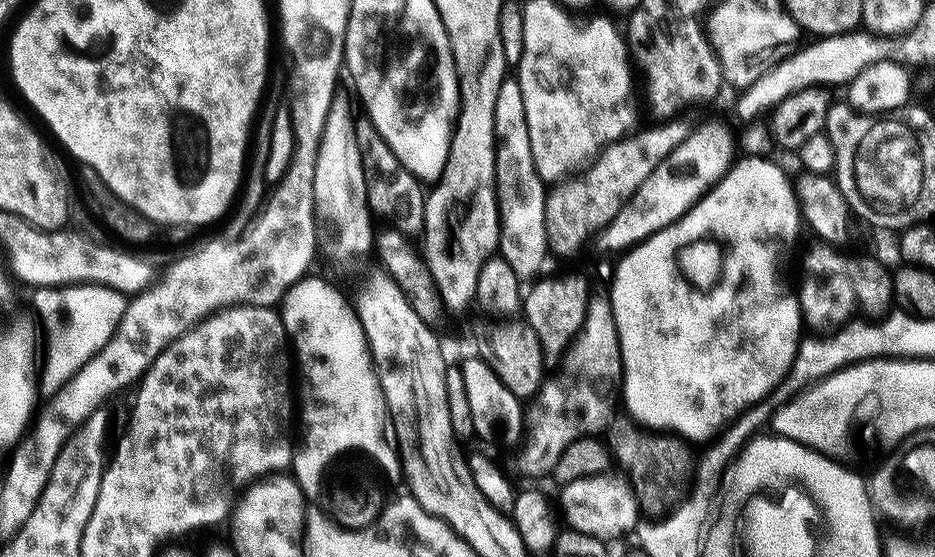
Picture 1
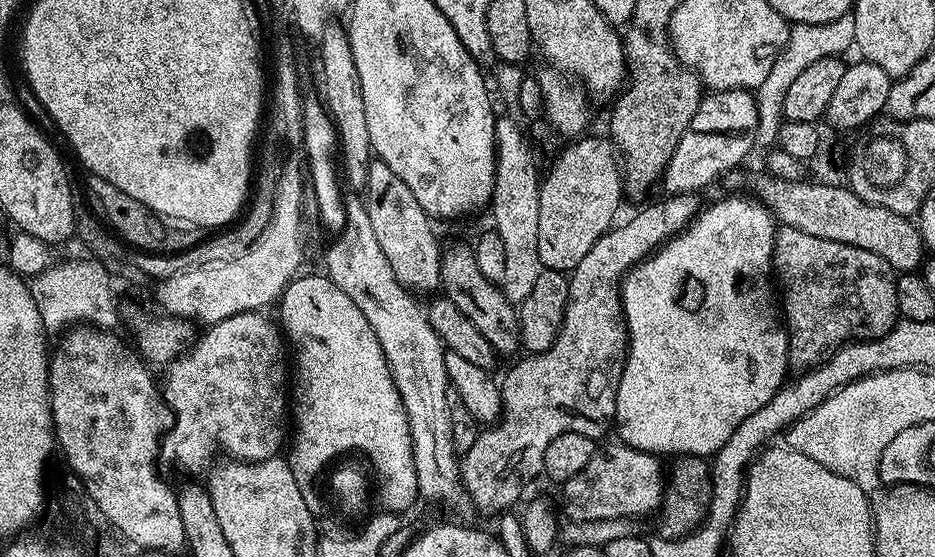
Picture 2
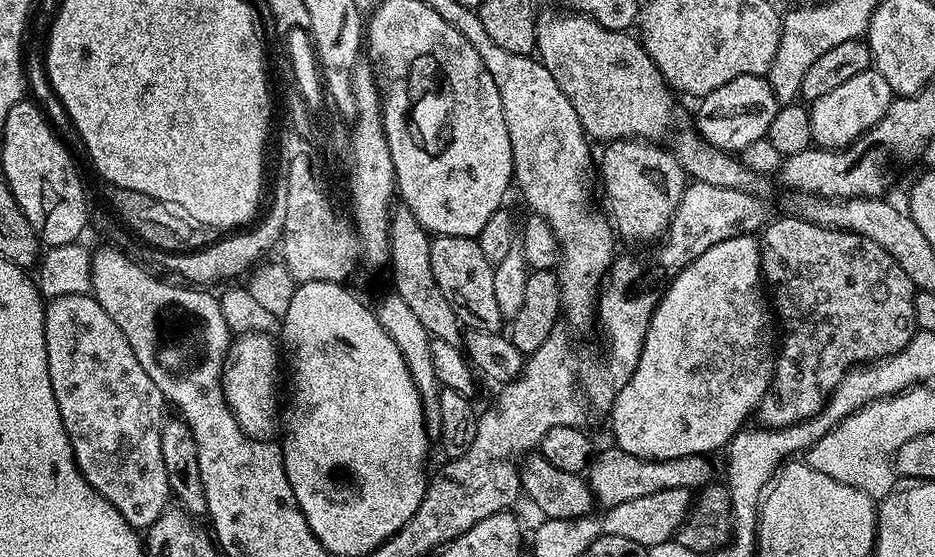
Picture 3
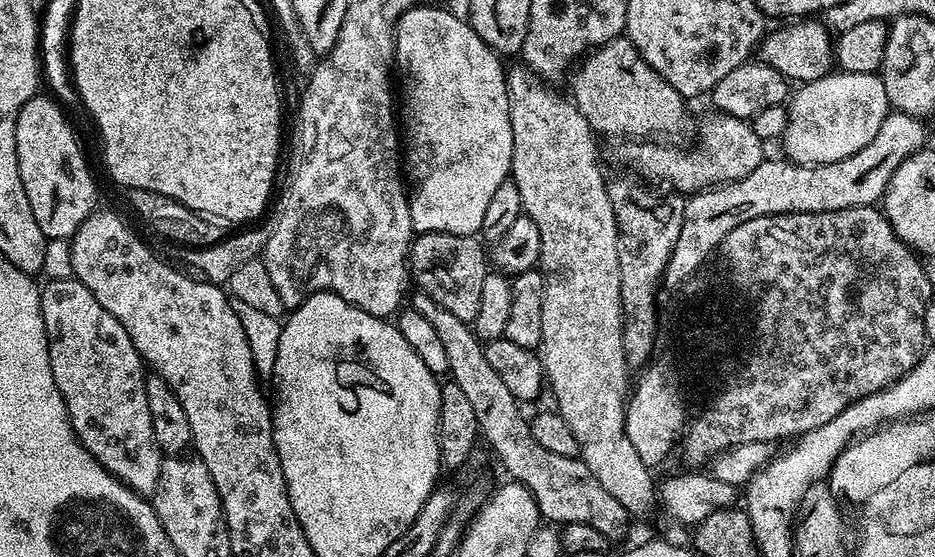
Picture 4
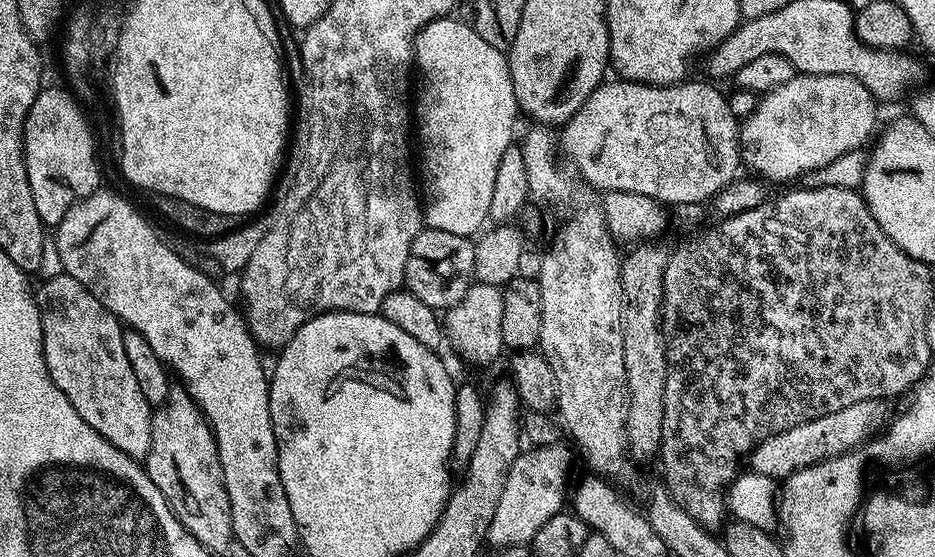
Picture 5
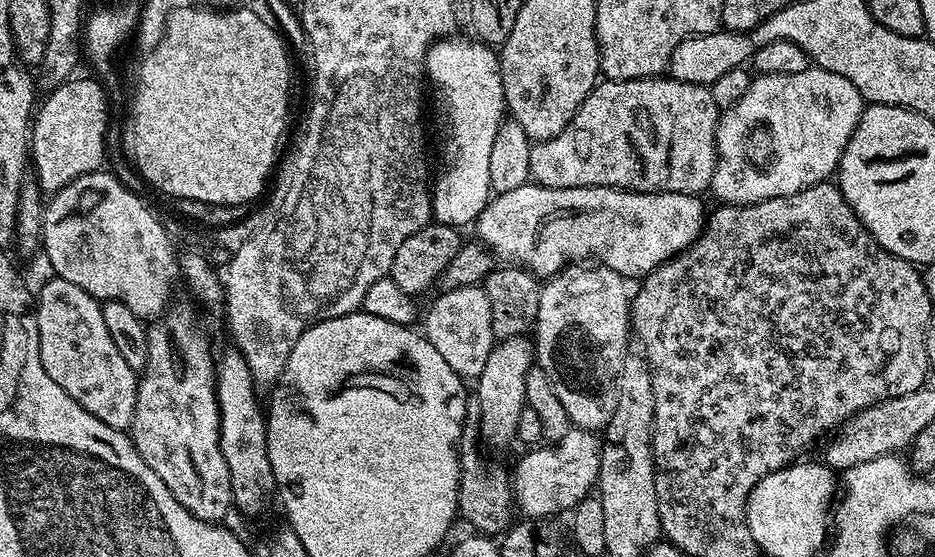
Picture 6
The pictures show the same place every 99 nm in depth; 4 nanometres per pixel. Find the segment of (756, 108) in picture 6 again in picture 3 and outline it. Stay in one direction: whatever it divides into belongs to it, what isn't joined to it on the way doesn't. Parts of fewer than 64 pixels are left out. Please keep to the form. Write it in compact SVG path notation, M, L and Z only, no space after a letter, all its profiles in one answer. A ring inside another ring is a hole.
M869 70L862 74L854 74L850 82L842 82L842 86L830 90L830 94L822 94L822 98L811 101L809 120L813 141L825 150L848 147L858 137L876 127L893 99L894 93L890 82L886 82L886 78L882 78L880 72Z

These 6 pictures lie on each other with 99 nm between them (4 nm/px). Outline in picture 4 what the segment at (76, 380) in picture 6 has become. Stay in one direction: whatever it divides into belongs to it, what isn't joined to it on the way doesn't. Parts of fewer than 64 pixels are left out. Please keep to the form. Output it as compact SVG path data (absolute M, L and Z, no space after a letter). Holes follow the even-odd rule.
M69 278L67 280L48 280L45 285L40 288L40 313L44 319L44 329L48 335L50 370L54 374L54 382L66 402L68 421L72 423L72 429L75 430L77 438L80 439L80 444L86 446L88 453L91 454L111 476L117 476L127 488L133 488L133 490L140 493L141 496L145 498L151 497L156 491L156 484L160 481L162 453L160 448L156 445L154 426L150 426L150 406L146 403L146 382L144 381L146 365L144 361L140 359L140 355L134 346L134 342L130 338L130 334L126 334L126 326L122 326L122 322L118 322L118 318L114 318L114 314L110 314L110 310L106 310L106 306L102 306L102 302L98 302L98 298L94 298L94 294L90 294L90 290L86 290L86 286L82 286L80 280L75 278Z

